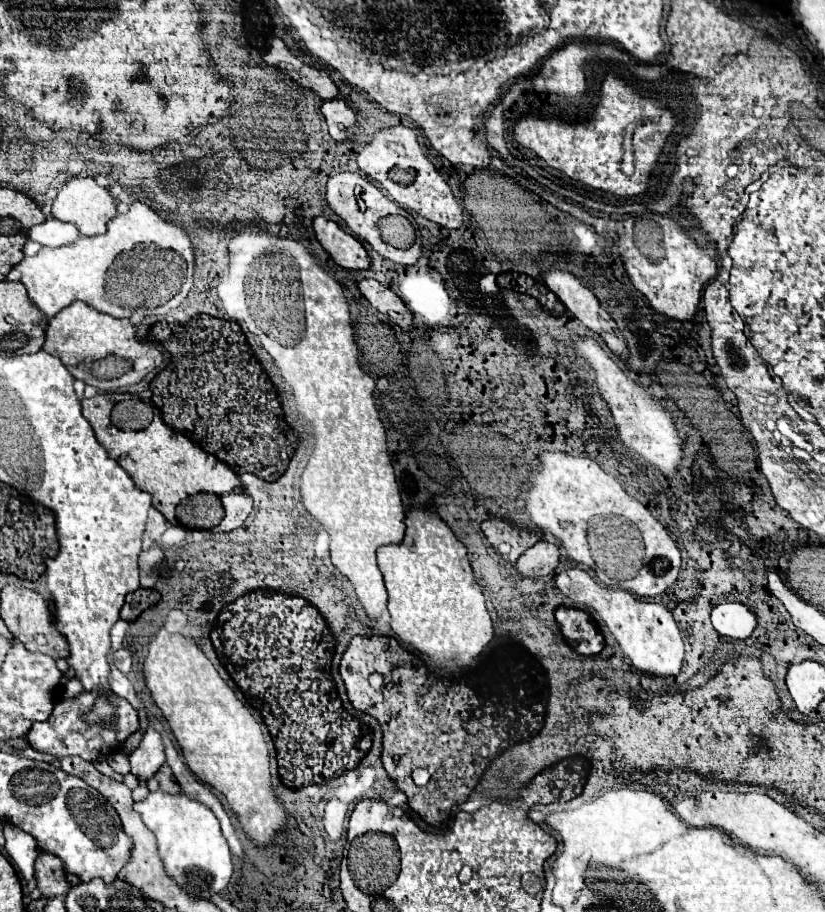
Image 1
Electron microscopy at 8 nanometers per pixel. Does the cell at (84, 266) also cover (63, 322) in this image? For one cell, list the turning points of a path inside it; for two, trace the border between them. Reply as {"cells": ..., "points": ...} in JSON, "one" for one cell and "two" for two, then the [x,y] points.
{"cells":"two","points":[[46,319],[56,316],[69,304],[81,301],[103,314],[109,314],[113,318],[126,318],[135,323]]}

